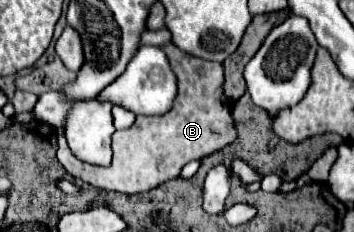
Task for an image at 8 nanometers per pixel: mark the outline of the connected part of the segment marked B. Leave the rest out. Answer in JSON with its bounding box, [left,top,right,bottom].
[57,44,237,196]

